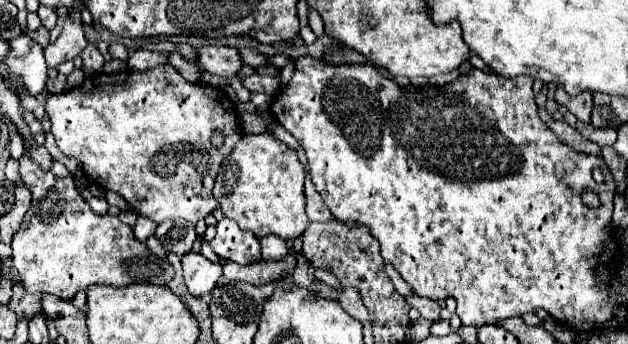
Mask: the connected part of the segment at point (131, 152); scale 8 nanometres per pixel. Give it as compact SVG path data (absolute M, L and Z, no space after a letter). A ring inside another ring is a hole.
M158 65L144 73L124 69L114 75L100 73L86 77L82 85L52 95L46 103L46 113L50 115L52 135L56 137L58 149L66 157L78 159L84 175L92 183L122 195L138 215L144 215L154 223L166 219L198 223L200 219L206 219L218 207L218 201L212 195L218 167L242 137L226 93L222 89L188 83L172 65ZM216 129L224 133L224 145L220 149L210 143Z

